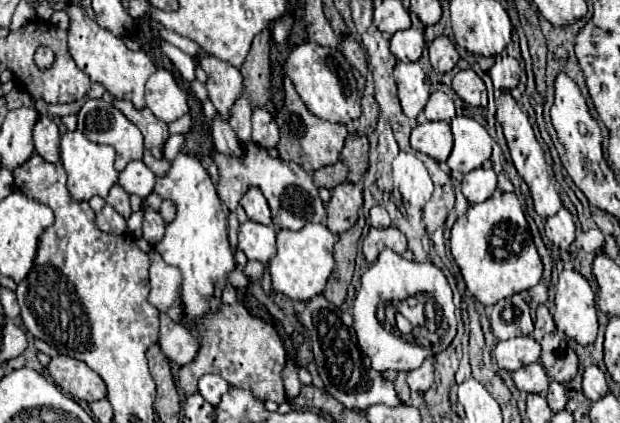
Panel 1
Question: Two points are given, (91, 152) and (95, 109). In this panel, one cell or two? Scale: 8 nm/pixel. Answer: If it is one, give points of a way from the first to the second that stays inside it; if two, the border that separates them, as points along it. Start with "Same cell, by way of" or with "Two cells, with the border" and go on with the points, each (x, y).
Two cells, with the border (80, 128), (80, 130), (84, 133), (84, 136), (88, 138), (88, 140), (96, 142), (96, 144), (108, 145), (114, 148), (114, 168), (119, 173)

